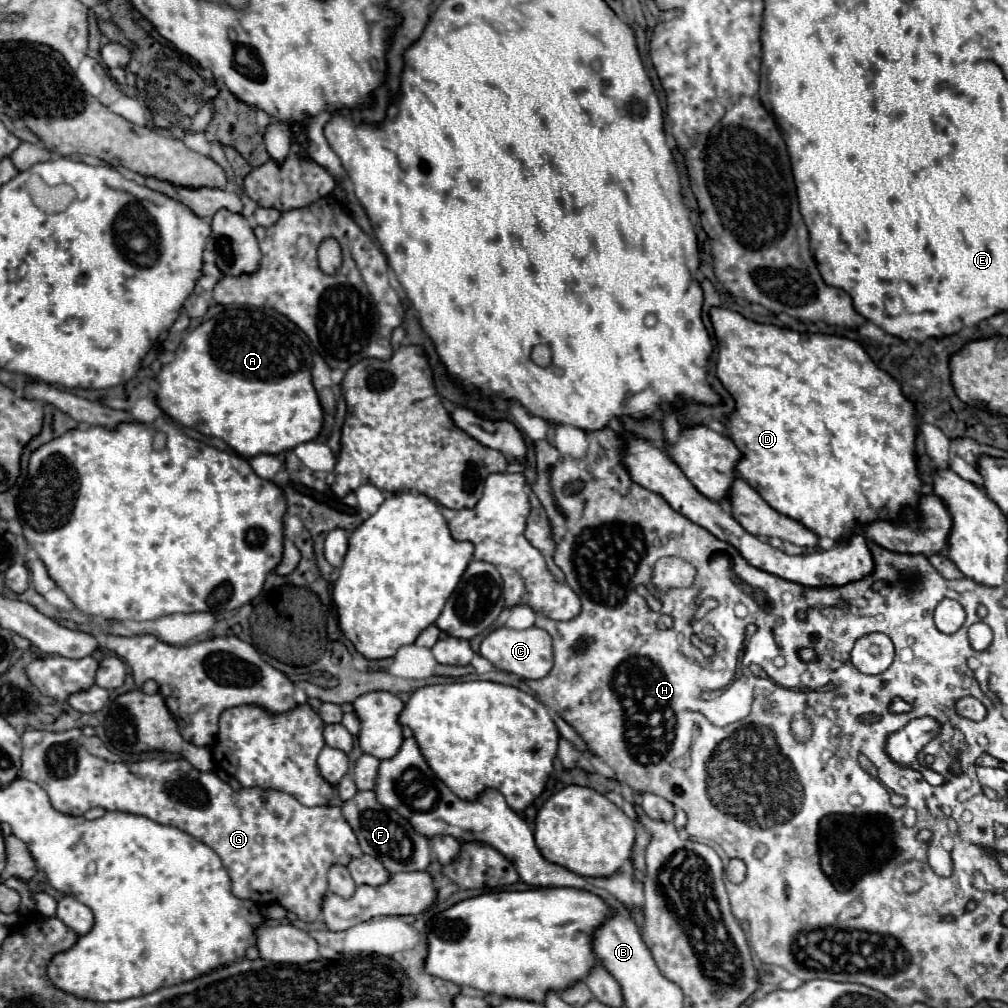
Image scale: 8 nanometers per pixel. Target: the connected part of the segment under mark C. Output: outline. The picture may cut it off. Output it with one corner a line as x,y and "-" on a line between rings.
537,626
527,630
509,630
509,628
497,628
493,630
483,642
481,642
481,656
485,656
497,670
513,672
519,678
527,680
539,680
549,674
553,668
553,646
551,636
545,630
539,630

